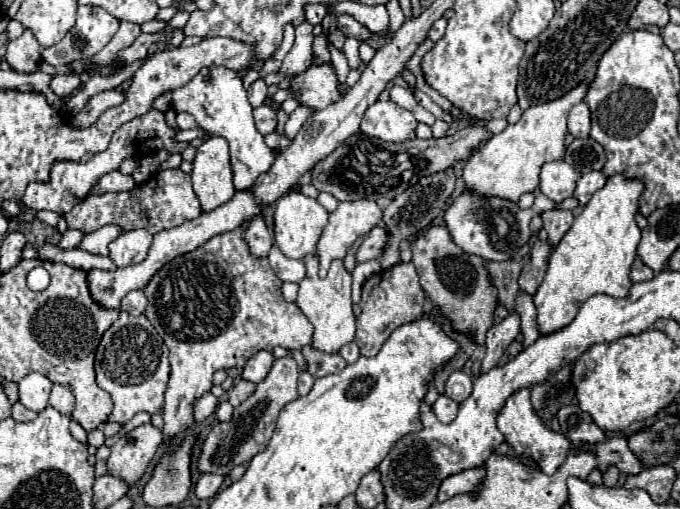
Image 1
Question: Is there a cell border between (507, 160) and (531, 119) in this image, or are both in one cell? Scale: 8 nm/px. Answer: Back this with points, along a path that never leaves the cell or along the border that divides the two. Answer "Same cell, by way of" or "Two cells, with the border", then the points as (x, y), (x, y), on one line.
Same cell, by way of (508, 160)

